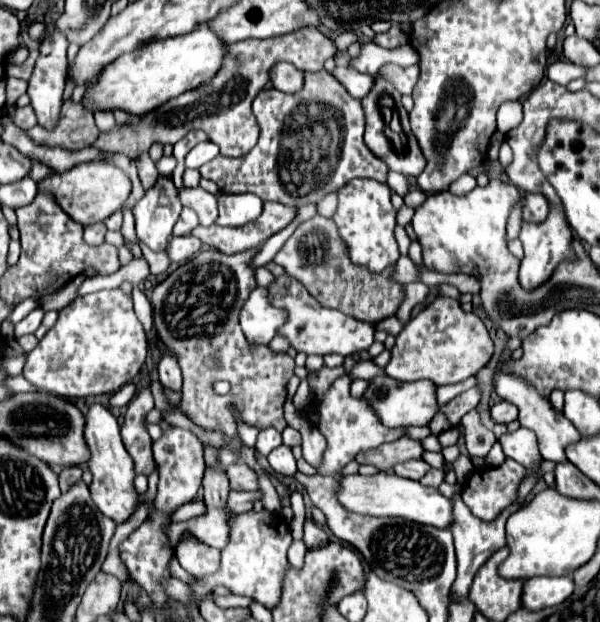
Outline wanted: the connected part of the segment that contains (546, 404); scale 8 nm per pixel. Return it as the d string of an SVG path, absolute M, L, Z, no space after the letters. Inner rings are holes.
M499 370L499 374L495 376L495 392L503 398L503 400L509 400L517 406L519 410L519 424L523 428L529 428L537 434L537 440L539 440L539 450L541 450L541 456L545 460L551 460L555 464L559 462L567 462L567 456L565 456L565 448L571 446L571 444L577 444L581 440L581 434L577 432L577 428L561 414L557 414L551 406L549 400L541 398L537 394L537 390L533 390L525 380L517 378L517 376L511 376L511 374L503 374Z

